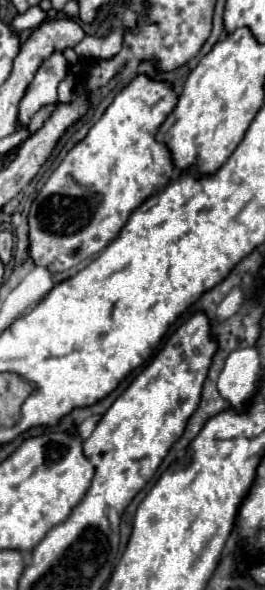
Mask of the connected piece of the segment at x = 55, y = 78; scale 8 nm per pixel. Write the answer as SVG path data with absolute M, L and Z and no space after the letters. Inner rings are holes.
M53 52L41 64L23 100L19 102L19 112L17 112L19 126L27 126L39 108L57 102L57 86L67 76L67 70L69 62L63 58L63 52Z

